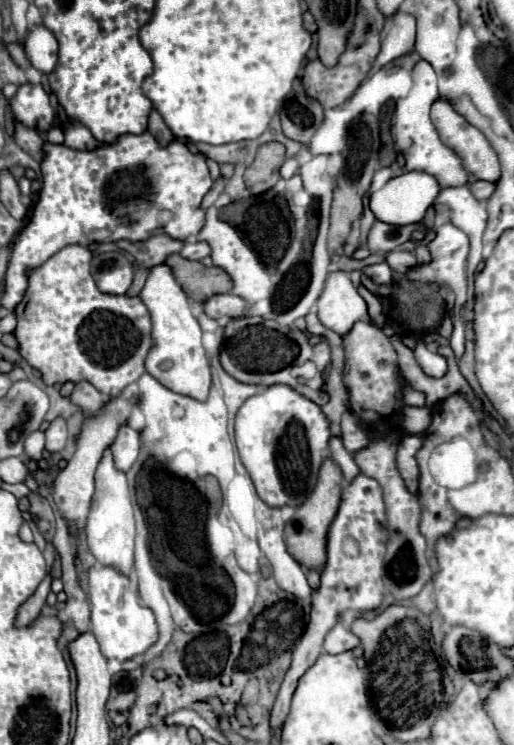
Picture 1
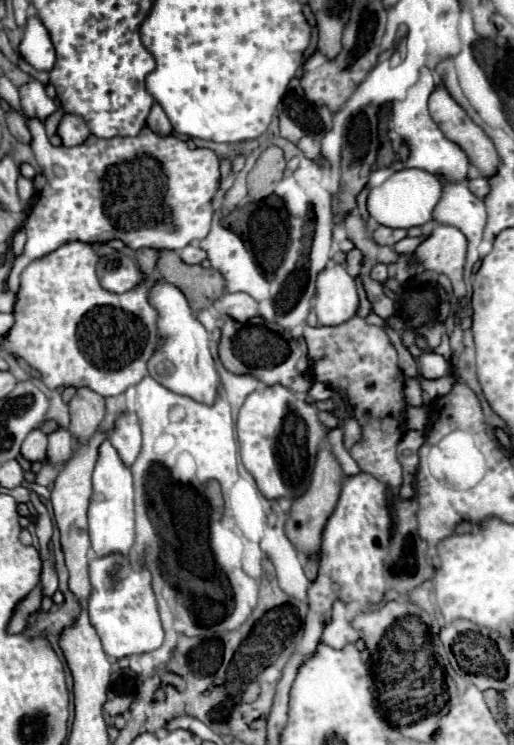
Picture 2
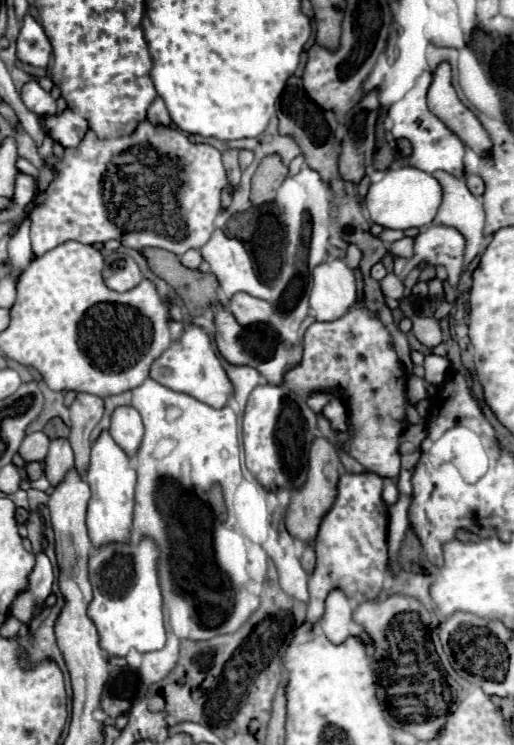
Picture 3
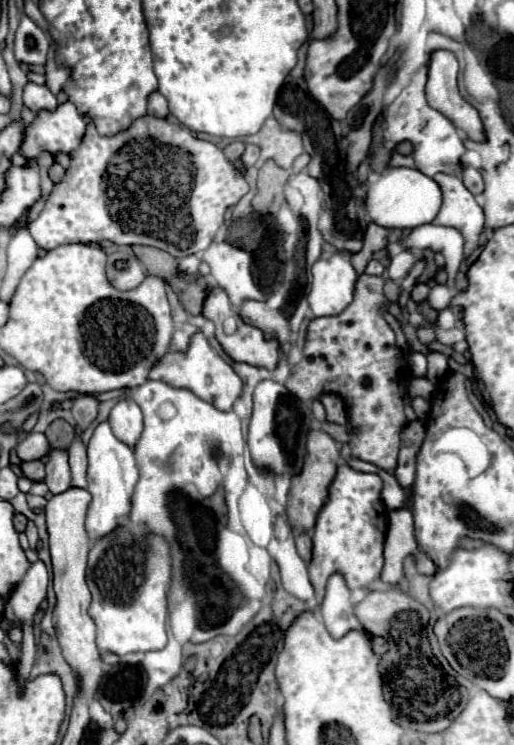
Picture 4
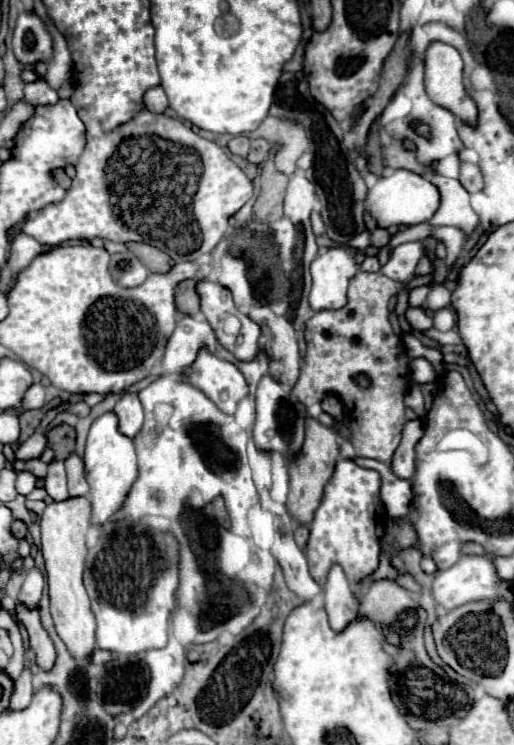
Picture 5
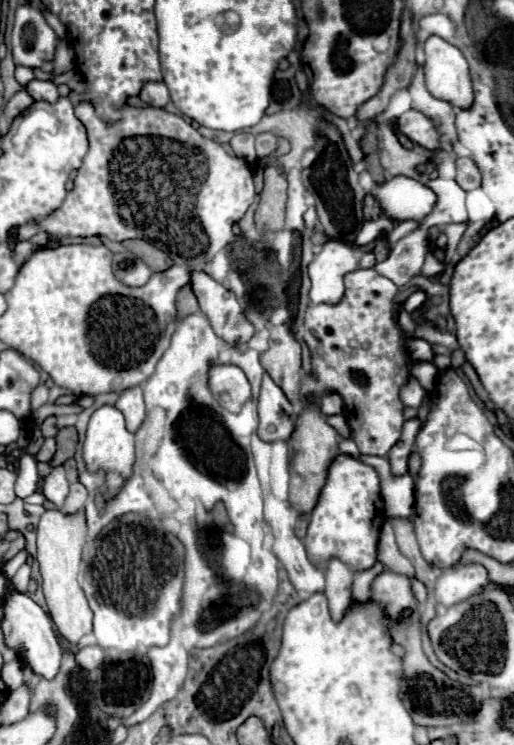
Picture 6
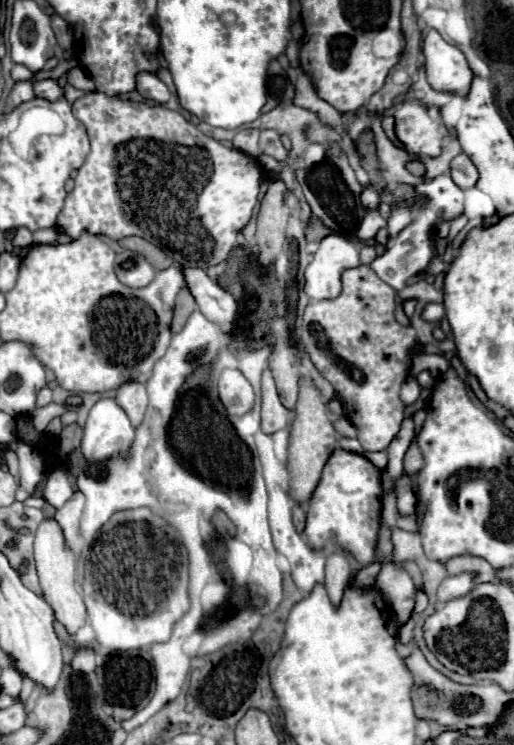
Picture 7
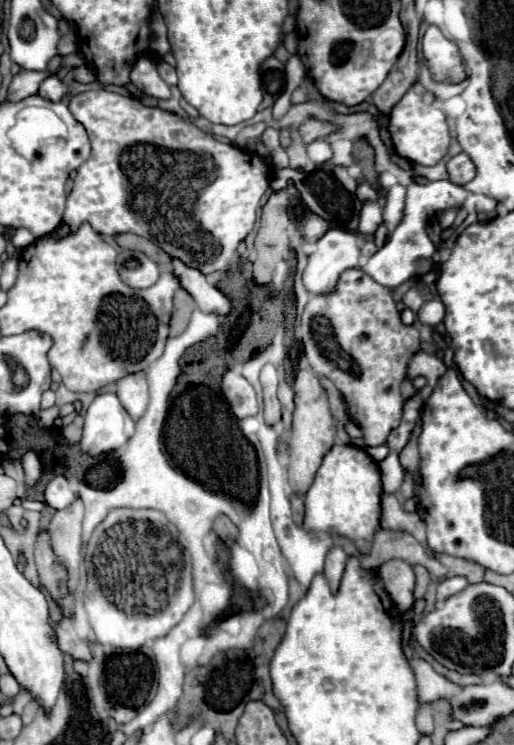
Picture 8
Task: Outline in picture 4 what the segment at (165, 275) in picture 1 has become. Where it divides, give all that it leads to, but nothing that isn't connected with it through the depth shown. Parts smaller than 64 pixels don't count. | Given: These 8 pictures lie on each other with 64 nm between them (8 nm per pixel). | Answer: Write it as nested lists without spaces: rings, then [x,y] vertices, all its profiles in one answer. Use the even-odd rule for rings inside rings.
[[[194,334],[190,350],[186,354],[180,352],[168,352],[150,372],[150,380],[166,380],[168,384],[176,388],[188,388],[194,394],[198,394],[202,400],[214,404],[218,410],[232,410],[232,404],[242,396],[242,380],[234,372],[234,368],[224,362],[208,344],[204,334]]]

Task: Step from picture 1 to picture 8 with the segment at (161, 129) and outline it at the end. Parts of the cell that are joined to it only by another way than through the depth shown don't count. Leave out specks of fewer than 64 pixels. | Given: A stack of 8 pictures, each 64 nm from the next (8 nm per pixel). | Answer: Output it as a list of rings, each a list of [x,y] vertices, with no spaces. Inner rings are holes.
[[[140,56],[134,62],[130,70],[130,82],[152,98],[170,98],[170,86],[160,78],[156,62],[150,56]]]

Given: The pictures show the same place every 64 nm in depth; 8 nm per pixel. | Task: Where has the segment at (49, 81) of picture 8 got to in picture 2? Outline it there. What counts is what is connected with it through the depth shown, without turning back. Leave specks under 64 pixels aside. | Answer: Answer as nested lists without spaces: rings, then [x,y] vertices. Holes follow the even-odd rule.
[[[32,80],[24,86],[20,86],[20,100],[22,100],[24,114],[36,116],[40,120],[46,120],[56,110],[54,100],[44,92],[42,82],[38,82],[38,80]]]

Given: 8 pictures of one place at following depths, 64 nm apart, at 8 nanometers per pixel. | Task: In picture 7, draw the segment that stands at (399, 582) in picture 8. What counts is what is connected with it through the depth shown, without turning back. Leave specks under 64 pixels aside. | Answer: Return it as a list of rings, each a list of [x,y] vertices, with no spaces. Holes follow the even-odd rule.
[[[386,562],[382,564],[380,574],[376,576],[376,588],[394,608],[398,624],[404,624],[412,614],[414,596],[416,596],[416,586],[410,574],[402,568],[402,564]]]

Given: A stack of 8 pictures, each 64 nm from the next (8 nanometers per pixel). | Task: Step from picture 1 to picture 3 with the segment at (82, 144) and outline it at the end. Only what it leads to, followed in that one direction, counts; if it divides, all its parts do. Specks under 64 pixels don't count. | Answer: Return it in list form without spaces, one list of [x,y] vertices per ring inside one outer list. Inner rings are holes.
[[[66,108],[62,114],[44,116],[44,132],[52,142],[62,144],[64,148],[76,148],[88,130],[88,122],[72,108]]]

